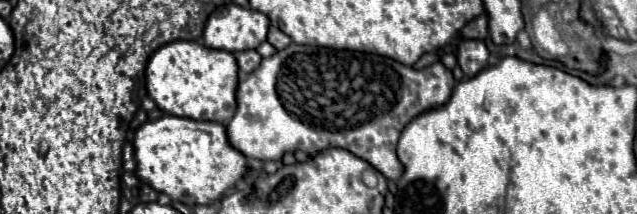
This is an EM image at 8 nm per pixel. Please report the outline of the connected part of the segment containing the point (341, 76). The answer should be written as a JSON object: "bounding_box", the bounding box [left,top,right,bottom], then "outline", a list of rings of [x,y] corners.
{"bounding_box":[226,42,456,180],"outline":[[[292,42],[288,48],[278,50],[270,58],[262,58],[260,66],[238,82],[238,106],[232,120],[226,124],[226,134],[230,146],[246,158],[280,160],[286,152],[304,150],[306,154],[316,154],[328,146],[336,146],[370,162],[386,178],[396,180],[404,172],[404,166],[396,156],[396,140],[404,130],[404,124],[408,124],[412,116],[418,116],[428,108],[436,108],[436,104],[444,104],[444,100],[452,94],[454,84],[456,80],[452,72],[442,62],[414,70],[392,58],[376,54],[300,46]]]}

